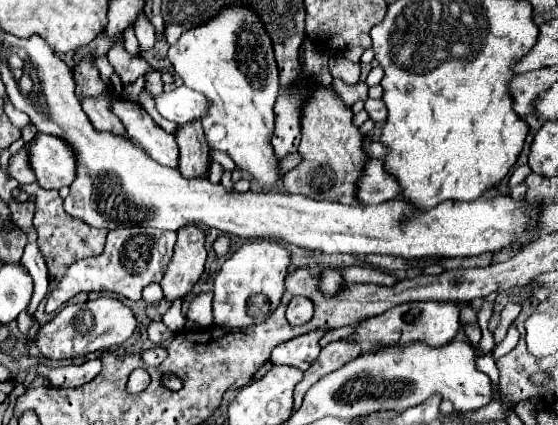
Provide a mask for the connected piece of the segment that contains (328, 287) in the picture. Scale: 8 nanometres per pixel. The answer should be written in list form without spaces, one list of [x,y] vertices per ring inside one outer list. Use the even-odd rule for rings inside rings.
[[[322,267],[322,269],[320,269],[320,277],[322,277],[322,287],[320,287],[320,291],[322,291],[324,295],[334,295],[334,291],[338,293],[338,287],[342,285],[342,275],[340,275],[340,271]]]

